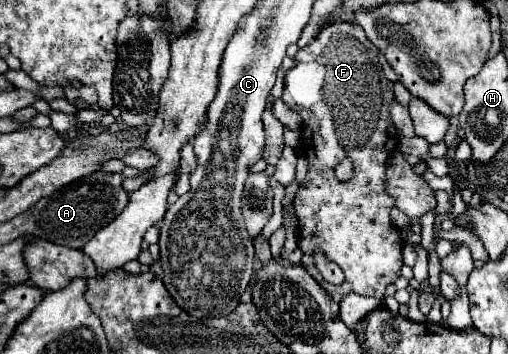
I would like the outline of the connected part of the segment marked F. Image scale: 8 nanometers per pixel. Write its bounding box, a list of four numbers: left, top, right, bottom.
[283,23,403,303]

